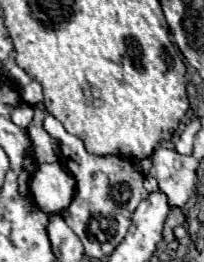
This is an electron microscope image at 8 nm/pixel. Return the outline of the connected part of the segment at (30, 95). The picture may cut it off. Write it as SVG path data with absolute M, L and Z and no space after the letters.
M32 81L30 85L26 85L22 89L22 101L24 103L28 103L28 105L40 105L42 99L44 99L42 97L42 87L36 81Z

